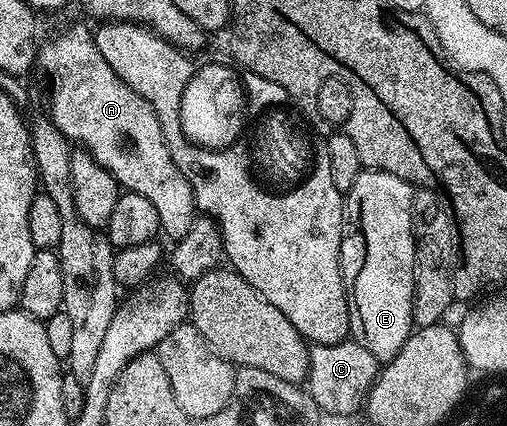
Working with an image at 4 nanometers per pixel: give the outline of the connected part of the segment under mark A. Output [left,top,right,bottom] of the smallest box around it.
[36,26,195,240]

